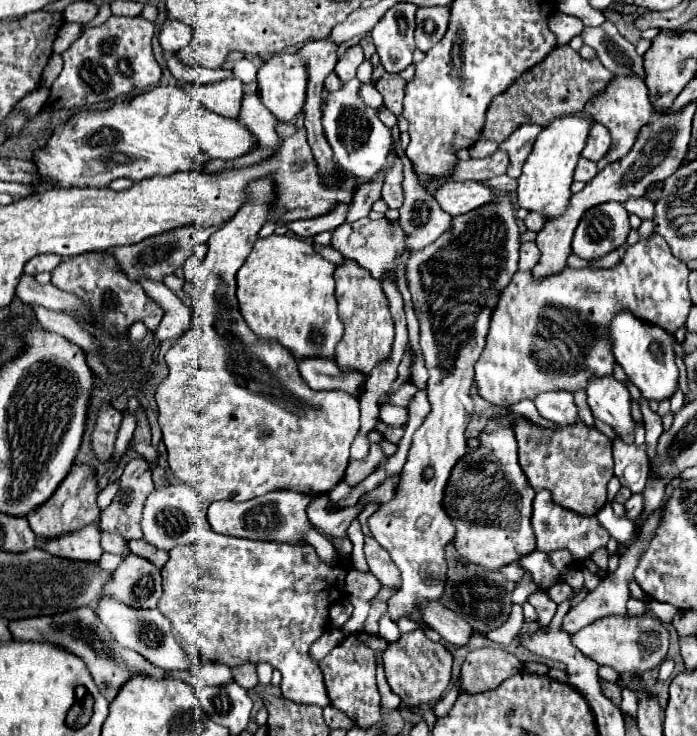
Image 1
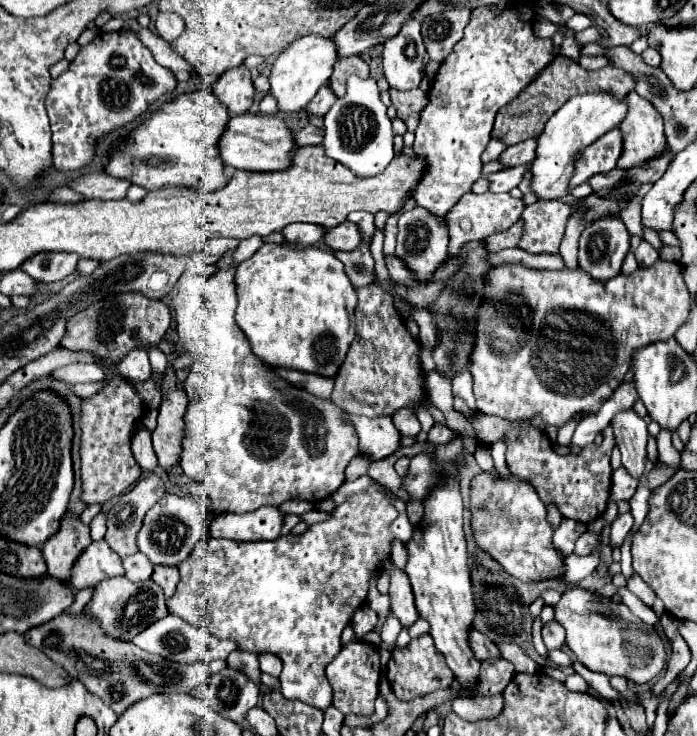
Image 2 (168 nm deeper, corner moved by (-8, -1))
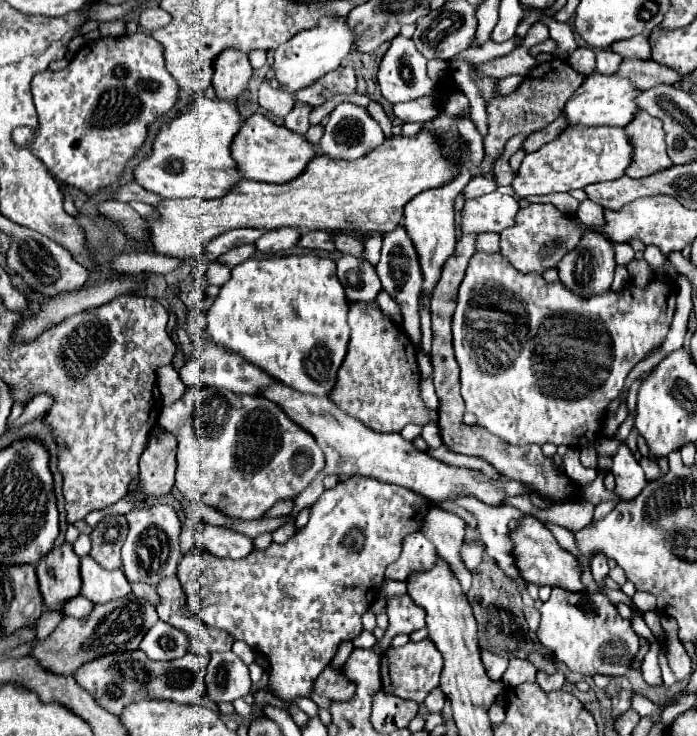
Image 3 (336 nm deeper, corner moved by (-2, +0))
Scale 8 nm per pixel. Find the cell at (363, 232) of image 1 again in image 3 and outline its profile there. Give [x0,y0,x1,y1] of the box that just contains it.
[298,232,334,252]

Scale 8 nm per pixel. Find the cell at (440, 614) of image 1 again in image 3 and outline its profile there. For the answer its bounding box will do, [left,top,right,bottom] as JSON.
[482,650,508,682]

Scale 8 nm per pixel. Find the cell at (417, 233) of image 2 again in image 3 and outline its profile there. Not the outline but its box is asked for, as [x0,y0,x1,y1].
[376,228,422,344]

